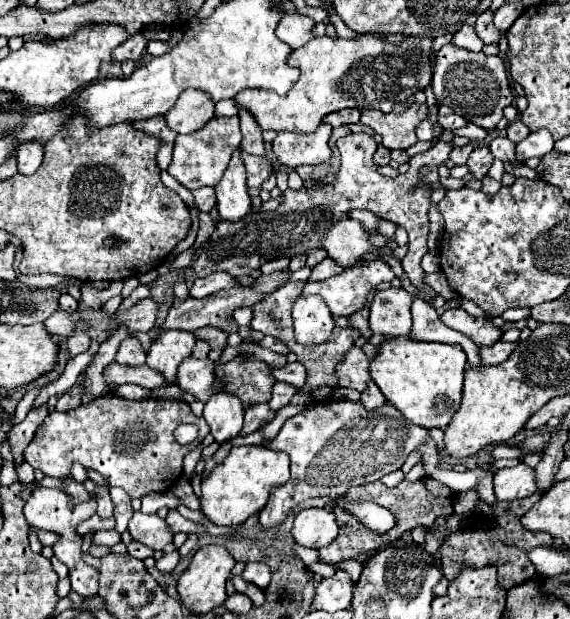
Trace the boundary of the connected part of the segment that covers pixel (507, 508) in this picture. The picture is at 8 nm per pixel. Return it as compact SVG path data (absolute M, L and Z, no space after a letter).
M537 491L531 497L519 499L519 501L495 501L491 505L491 515L483 517L481 513L473 511L469 525L459 529L459 533L451 533L447 541L441 547L441 569L447 581L453 581L461 569L481 569L487 565L497 567L497 581L499 587L511 589L515 585L521 585L523 581L529 581L535 577L535 567L531 565L527 553L535 549L537 545L553 545L553 537L549 533L531 533L523 529L521 517L531 509L535 501L541 499L541 491Z

